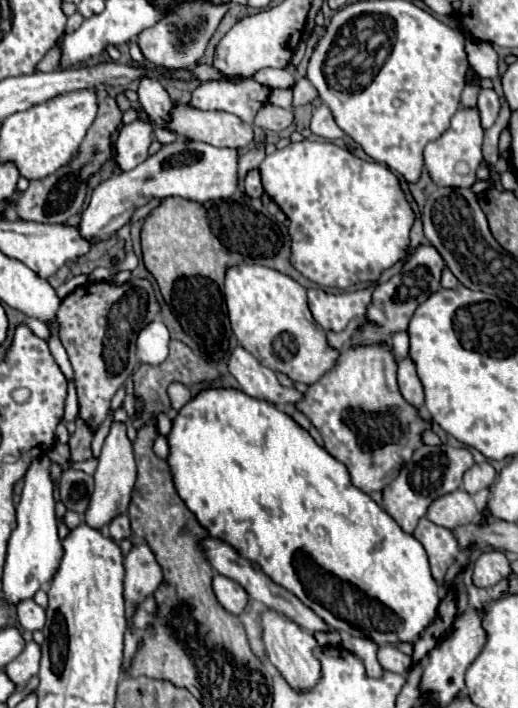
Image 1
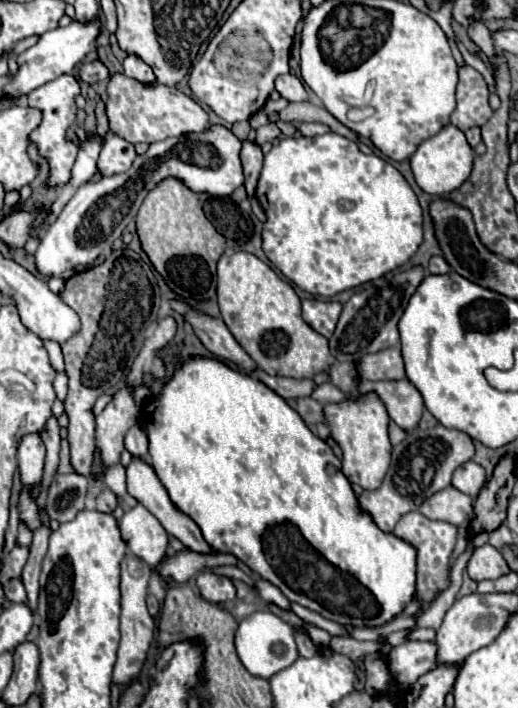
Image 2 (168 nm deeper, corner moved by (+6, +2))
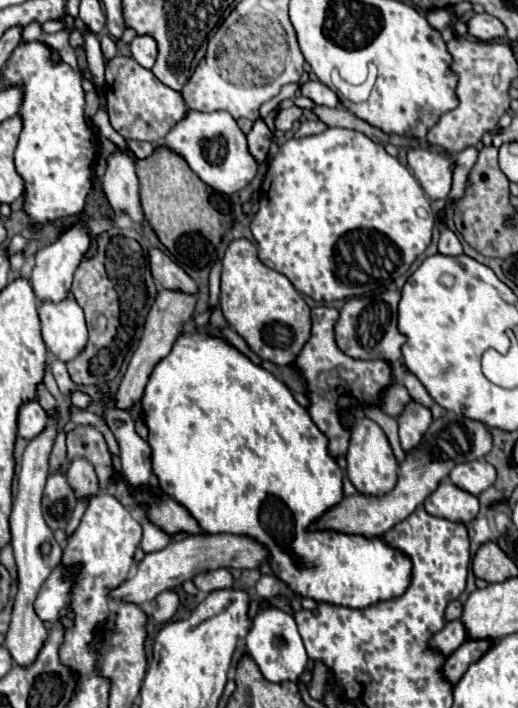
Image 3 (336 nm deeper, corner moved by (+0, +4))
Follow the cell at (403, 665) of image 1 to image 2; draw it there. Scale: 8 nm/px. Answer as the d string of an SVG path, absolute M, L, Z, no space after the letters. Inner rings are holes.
M405 642L391 648L387 664L397 682L411 686L419 676L435 668L435 652L435 642Z

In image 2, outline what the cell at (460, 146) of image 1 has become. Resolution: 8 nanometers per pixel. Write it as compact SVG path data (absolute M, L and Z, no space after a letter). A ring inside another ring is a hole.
M447 124L439 134L427 138L415 150L415 154L411 156L409 162L411 162L415 182L419 184L419 188L433 196L443 196L443 194L457 190L457 186L461 186L465 182L465 178L469 178L469 174L473 170L473 158L475 158L475 152L467 142L465 132L453 124Z

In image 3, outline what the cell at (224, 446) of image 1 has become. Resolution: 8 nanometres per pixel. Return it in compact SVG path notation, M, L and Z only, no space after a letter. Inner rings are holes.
M181 332L171 348L171 352L153 368L149 382L145 386L143 398L143 418L149 428L149 446L151 446L151 466L153 472L159 480L159 486L165 494L175 498L179 504L183 504L193 518L199 522L199 526L209 532L209 534L245 534L261 544L267 546L269 550L269 564L279 580L283 580L295 594L301 598L313 598L315 602L327 602L327 604L337 604L337 606L347 606L347 608L367 608L371 604L377 604L381 600L397 598L401 596L411 580L411 560L401 554L399 550L393 550L387 546L379 536L377 538L365 538L365 536L349 536L349 534L339 534L339 532L309 532L309 524L315 522L327 508L333 508L343 500L343 472L339 470L335 458L327 452L327 438L319 428L313 424L309 412L297 404L289 388L277 380L271 372L261 368L259 364L253 364L245 354L241 354L235 346L225 342L223 338L201 334L201 332Z

